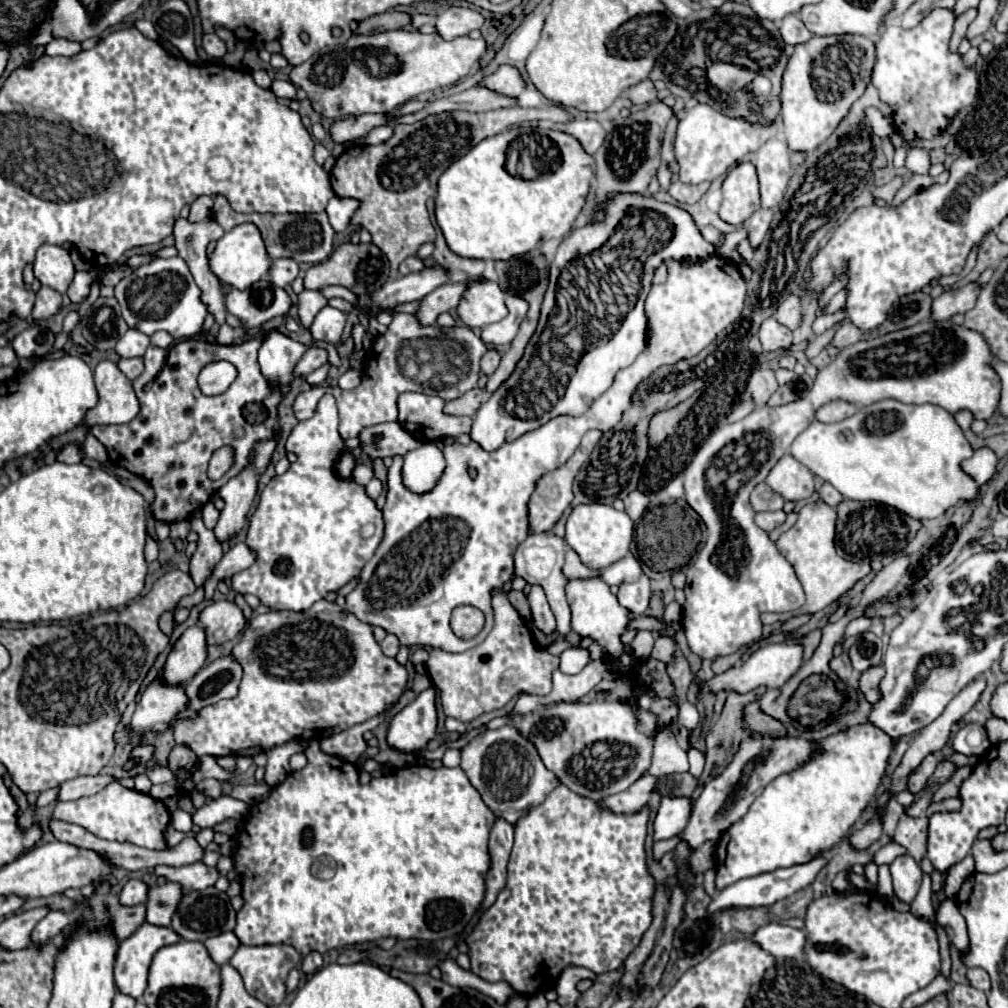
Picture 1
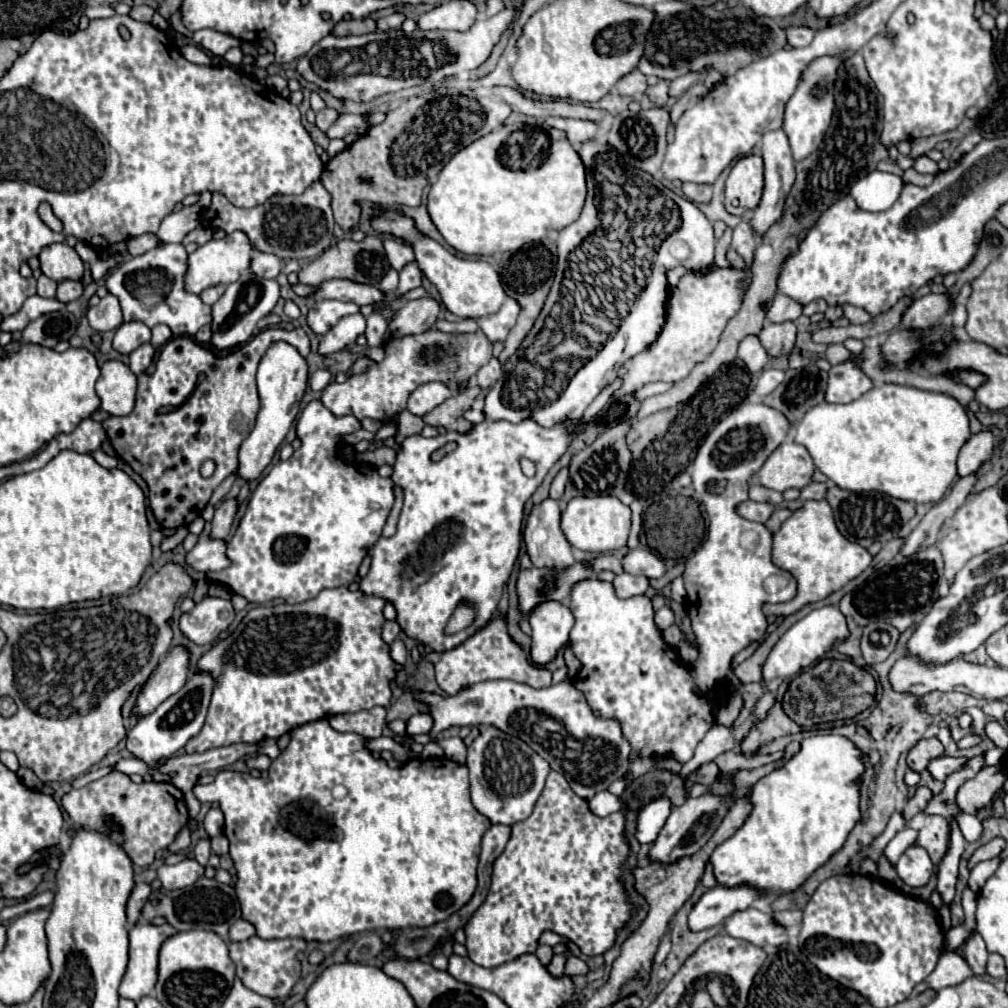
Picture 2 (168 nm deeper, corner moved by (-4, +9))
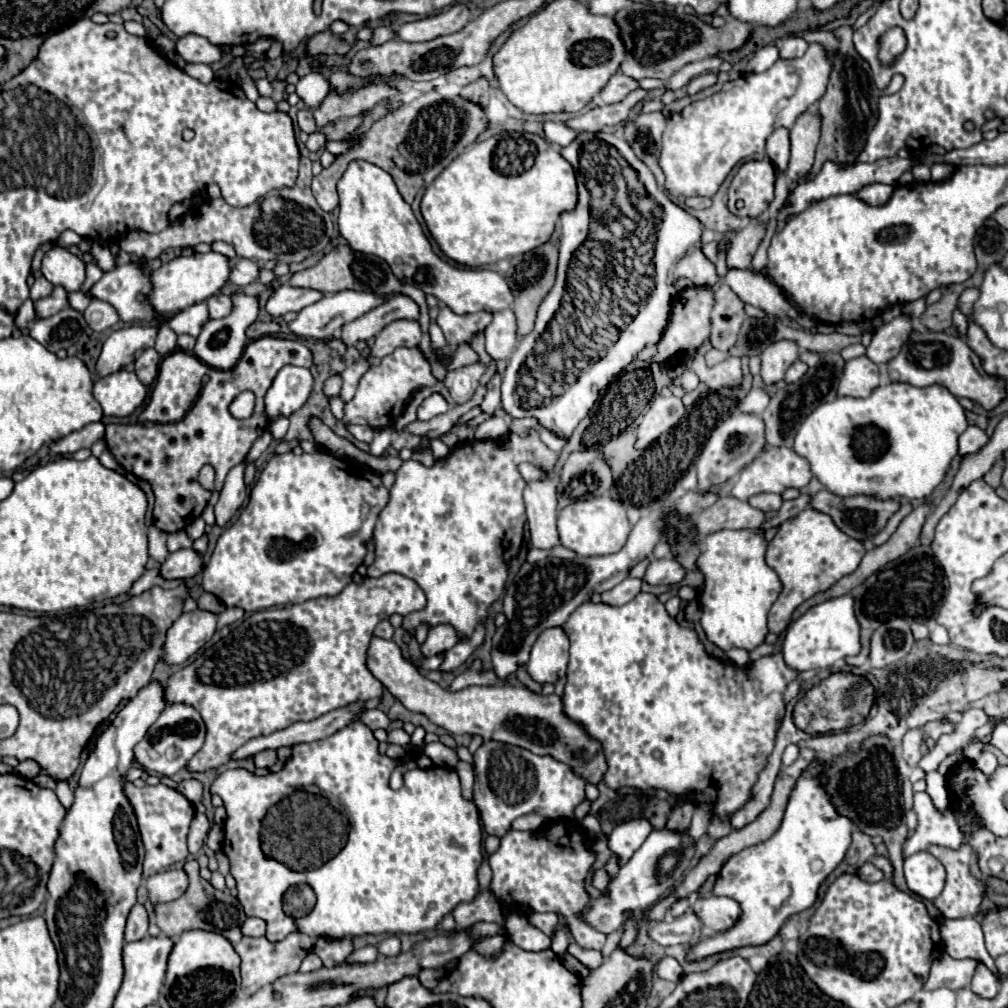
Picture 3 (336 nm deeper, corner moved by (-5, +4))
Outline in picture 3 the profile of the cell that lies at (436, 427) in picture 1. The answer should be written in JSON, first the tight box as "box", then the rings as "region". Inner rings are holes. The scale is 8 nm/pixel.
{"box":[418,394,448,420],"region":[[[432,394],[430,398],[426,398],[420,408],[418,408],[418,420],[430,420],[438,414],[444,414],[448,410],[446,400],[440,394]]]}

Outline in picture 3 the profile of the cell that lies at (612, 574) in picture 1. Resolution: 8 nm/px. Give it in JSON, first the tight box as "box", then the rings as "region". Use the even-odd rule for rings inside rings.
{"box":[644,558,686,584],"region":[[[674,558],[652,560],[646,568],[644,580],[648,584],[678,584],[686,576],[686,570]]]}

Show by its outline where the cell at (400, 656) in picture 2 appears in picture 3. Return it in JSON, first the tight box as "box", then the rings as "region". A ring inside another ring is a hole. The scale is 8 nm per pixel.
{"box":[366,638,606,784],"region":[[[372,638],[368,646],[366,666],[374,678],[378,678],[408,710],[426,714],[434,724],[442,726],[450,734],[478,734],[484,740],[498,740],[504,744],[514,744],[526,748],[538,756],[552,756],[564,760],[578,776],[584,776],[586,782],[598,784],[606,772],[604,752],[596,740],[588,740],[580,732],[578,724],[572,724],[560,708],[560,698],[556,694],[542,696],[534,694],[522,684],[508,686],[470,686],[460,692],[450,692],[440,688],[436,682],[424,678],[416,666],[412,666],[392,640]]]}

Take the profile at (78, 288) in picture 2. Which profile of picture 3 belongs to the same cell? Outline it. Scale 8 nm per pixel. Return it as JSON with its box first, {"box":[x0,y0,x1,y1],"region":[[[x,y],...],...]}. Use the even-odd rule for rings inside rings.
{"box":[34,288,68,320],"region":[[[54,288],[52,296],[46,296],[44,300],[36,300],[36,302],[34,302],[34,314],[36,314],[36,320],[54,316],[56,312],[60,312],[60,310],[66,308],[66,306],[68,306],[66,290],[64,290],[64,288]]]}

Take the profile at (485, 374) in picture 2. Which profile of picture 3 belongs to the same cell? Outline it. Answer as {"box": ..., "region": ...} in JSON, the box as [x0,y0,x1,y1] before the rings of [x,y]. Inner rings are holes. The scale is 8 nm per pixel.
{"box":[480,374,502,416],"region":[[[496,374],[486,388],[488,388],[488,394],[486,394],[484,402],[480,404],[480,408],[482,408],[482,412],[492,416],[496,410],[502,408],[502,404],[500,404],[500,374]]]}

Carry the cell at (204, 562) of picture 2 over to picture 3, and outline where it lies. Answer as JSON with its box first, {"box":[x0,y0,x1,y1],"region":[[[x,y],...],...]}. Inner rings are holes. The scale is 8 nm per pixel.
{"box":[158,548,202,580],"region":[[[188,548],[188,550],[178,550],[178,552],[168,554],[168,558],[160,564],[158,574],[166,580],[192,578],[198,574],[200,568],[202,568],[200,556],[192,548]]]}

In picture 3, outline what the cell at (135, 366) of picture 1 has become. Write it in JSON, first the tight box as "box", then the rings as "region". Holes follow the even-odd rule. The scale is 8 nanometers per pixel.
{"box":[136,348,162,386],"region":[[[148,348],[138,360],[136,360],[136,376],[140,378],[140,382],[144,382],[146,386],[150,386],[156,376],[158,376],[158,366],[162,362],[162,356],[154,350]]]}

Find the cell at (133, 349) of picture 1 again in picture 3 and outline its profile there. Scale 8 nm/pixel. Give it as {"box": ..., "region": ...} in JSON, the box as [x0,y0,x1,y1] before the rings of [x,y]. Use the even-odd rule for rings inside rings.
{"box":[92,326,158,382],"region":[[[128,326],[112,332],[102,344],[102,352],[96,360],[92,380],[96,382],[134,362],[144,350],[154,346],[156,334],[158,326]]]}

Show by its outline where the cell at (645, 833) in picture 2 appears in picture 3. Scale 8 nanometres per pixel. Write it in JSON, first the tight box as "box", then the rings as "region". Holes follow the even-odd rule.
{"box":[608,818,652,866],"region":[[[646,818],[618,824],[610,832],[608,848],[618,856],[618,866],[624,866],[632,858],[632,854],[640,848],[640,844],[648,838],[650,832],[652,832],[652,824]]]}

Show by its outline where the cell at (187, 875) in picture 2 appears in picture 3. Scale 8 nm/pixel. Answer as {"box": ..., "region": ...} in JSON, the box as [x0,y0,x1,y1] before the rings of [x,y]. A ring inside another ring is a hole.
{"box":[146,870,188,904],"region":[[[164,870],[146,880],[148,898],[152,904],[164,904],[180,898],[188,888],[188,876],[184,870]]]}

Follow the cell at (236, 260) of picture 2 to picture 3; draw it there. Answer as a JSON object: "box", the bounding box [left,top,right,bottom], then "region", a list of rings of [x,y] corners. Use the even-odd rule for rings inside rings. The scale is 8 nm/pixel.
{"box":[148,252,228,314],"region":[[[210,252],[210,254],[190,254],[190,256],[178,256],[160,268],[156,268],[150,274],[150,294],[148,294],[148,304],[158,312],[158,314],[170,314],[170,312],[180,312],[196,302],[208,300],[214,296],[226,282],[228,282],[228,258]]]}

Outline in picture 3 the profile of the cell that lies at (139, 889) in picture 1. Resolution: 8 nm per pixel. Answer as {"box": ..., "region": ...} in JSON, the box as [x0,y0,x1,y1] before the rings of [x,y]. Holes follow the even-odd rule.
{"box":[124,904,148,942],"region":[[[136,904],[132,910],[130,910],[130,916],[128,916],[128,924],[126,924],[126,936],[124,940],[126,942],[136,942],[136,940],[142,940],[148,932],[148,914],[146,914],[146,908],[142,904]]]}

